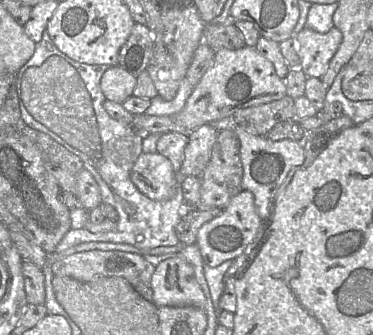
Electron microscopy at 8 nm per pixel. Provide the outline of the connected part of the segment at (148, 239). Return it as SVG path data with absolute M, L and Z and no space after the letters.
M46 30L42 39L36 43L34 54L20 68L16 76L16 88L21 117L31 128L41 131L56 142L63 145L83 162L84 169L88 170L99 185L103 204L112 205L118 213L117 228L113 231L92 233L89 230L70 229L57 245L57 253L86 242L126 243L140 250L150 250L160 246L177 246L180 241L176 235L176 226L184 215L185 200L181 189L183 178L177 173L177 192L167 201L155 201L134 185L130 172L138 157L144 153L157 152L157 143L162 134L149 134L142 138L138 131L129 124L113 119L105 110L106 98L101 90L101 77L110 66L89 65L72 60L59 51L51 41Z

